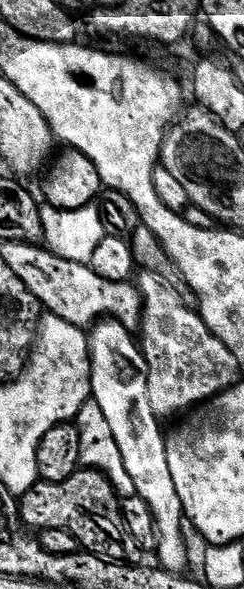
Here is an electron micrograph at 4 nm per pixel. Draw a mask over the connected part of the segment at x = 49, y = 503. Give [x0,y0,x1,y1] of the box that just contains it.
[18,468,138,564]

